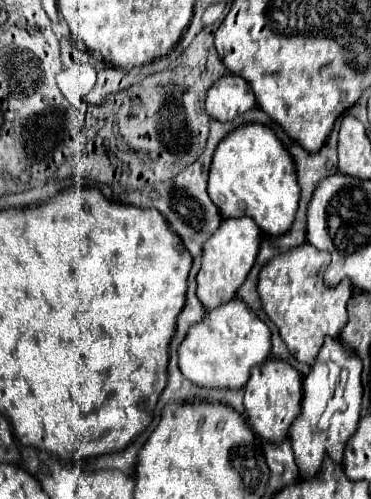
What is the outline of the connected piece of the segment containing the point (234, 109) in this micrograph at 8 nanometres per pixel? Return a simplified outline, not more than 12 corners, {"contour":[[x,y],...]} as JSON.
{"contour":[[223,75],[207,91],[207,113],[233,121],[255,105],[249,83]]}

